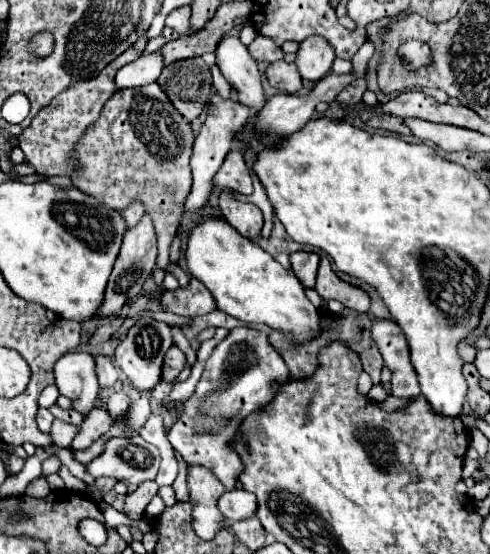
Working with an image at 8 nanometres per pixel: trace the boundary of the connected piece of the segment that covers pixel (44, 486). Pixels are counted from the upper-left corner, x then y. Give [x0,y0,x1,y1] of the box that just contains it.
[26,477,50,499]

